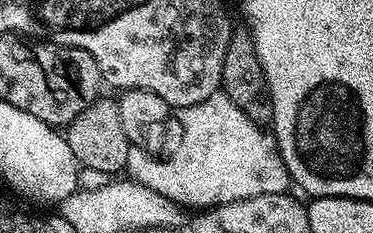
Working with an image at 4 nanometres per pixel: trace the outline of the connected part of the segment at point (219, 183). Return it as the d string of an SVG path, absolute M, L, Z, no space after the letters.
M223 93L211 95L206 97L206 101L198 101L198 105L179 108L178 115L180 115L180 144L169 159L156 159L160 157L153 152L129 146L126 171L133 180L154 189L186 209L189 207L211 209L221 207L223 203L233 203L250 197L282 195L289 190L290 176L284 159L280 156L280 147L276 144L275 134L268 132L267 135L264 132L267 130L261 124L250 121L250 117L246 117L246 113L242 113L242 109L238 109L238 105L234 105L234 101L230 101L228 95Z

